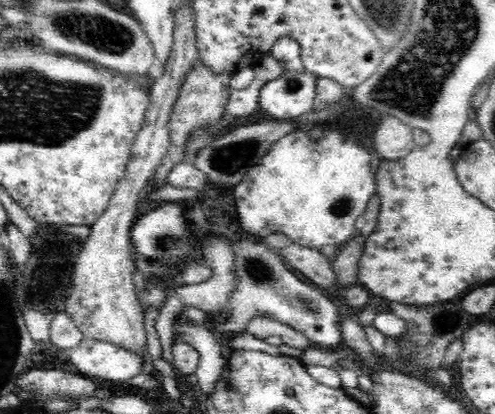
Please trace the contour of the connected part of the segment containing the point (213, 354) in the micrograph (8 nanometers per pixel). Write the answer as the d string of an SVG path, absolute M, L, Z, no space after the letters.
M183 313L177 316L173 328L174 334L181 335L200 354L200 361L193 375L197 375L201 391L208 396L221 379L221 372L228 366L228 359L221 353L222 346L217 343L209 327L190 323Z

